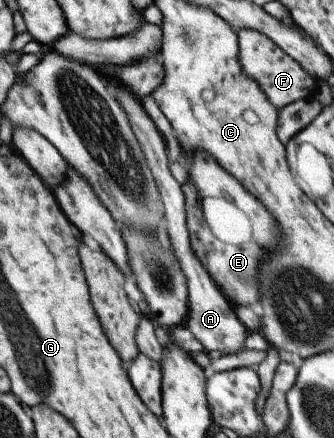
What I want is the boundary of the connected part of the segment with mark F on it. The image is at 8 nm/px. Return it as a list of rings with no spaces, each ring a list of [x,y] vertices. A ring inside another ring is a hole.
[[[242,28],[239,37],[239,62],[248,77],[255,79],[266,97],[276,109],[282,109],[298,100],[314,96],[316,80],[294,61],[279,45],[276,45],[265,33],[250,28]]]

